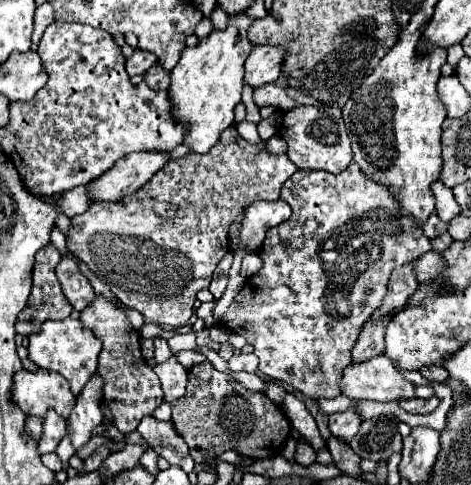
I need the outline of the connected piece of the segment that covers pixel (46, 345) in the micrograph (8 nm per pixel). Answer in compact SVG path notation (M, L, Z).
M69 317L63 321L43 323L37 335L29 335L27 351L29 351L29 359L37 367L61 373L69 381L73 395L79 395L79 391L85 387L85 383L93 377L97 369L97 355L101 351L101 345L99 339L93 333L89 333L77 319Z

